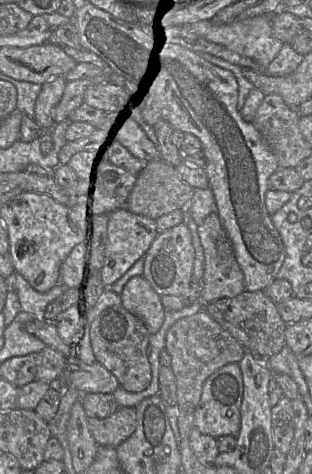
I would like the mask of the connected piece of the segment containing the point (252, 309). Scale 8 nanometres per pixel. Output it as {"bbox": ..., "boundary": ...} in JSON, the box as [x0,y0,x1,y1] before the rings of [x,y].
{"bbox":[205,290,287,358],"boundary":[[[245,290],[234,298],[222,298],[206,304],[205,310],[247,352],[251,352],[259,358],[269,358],[279,353],[286,345],[285,329],[287,323],[281,318],[277,304],[264,291],[249,292]]]}

